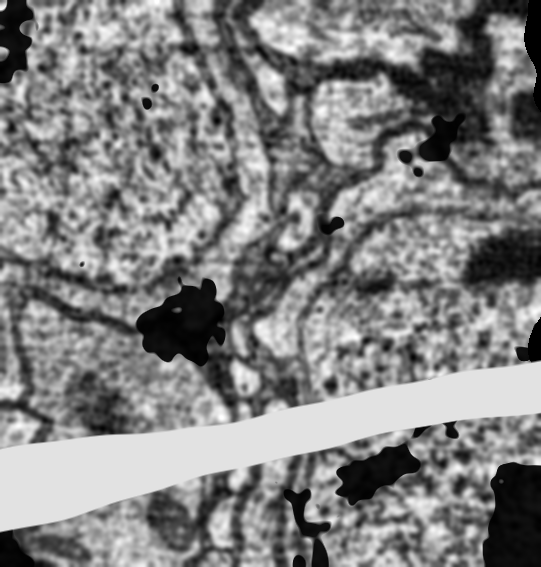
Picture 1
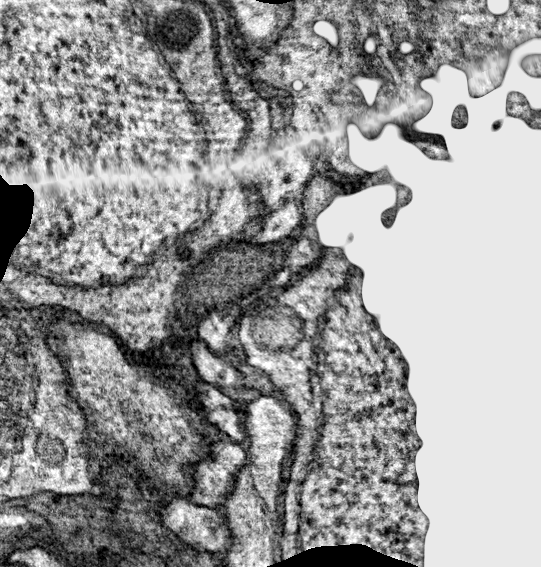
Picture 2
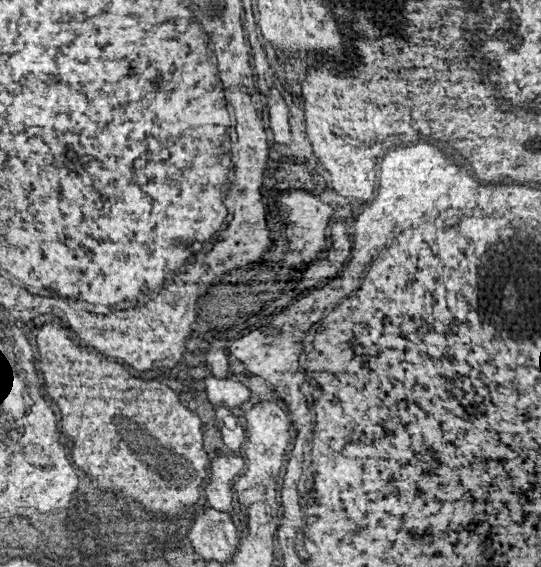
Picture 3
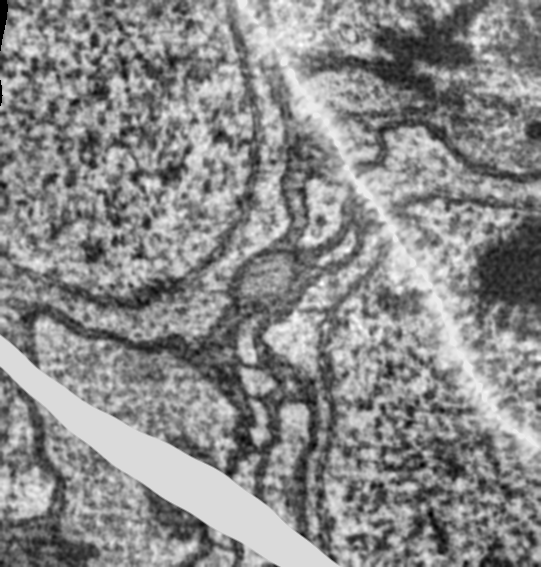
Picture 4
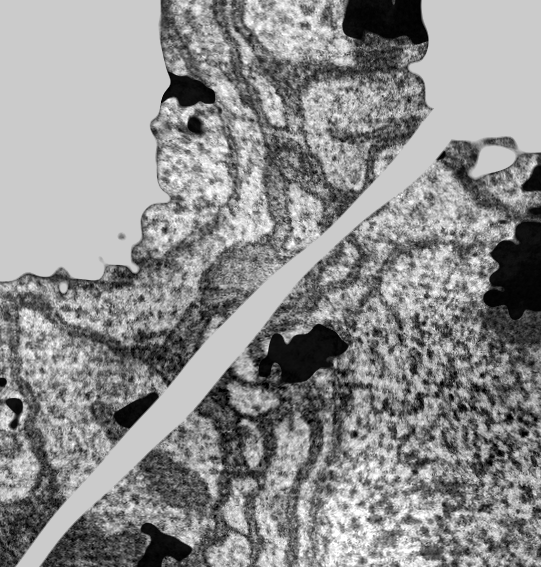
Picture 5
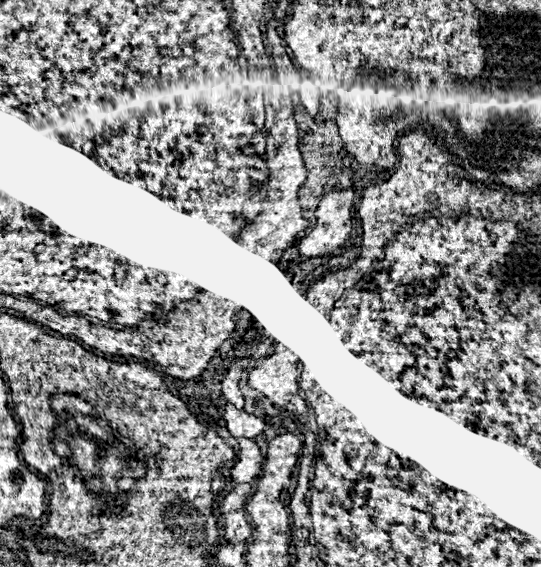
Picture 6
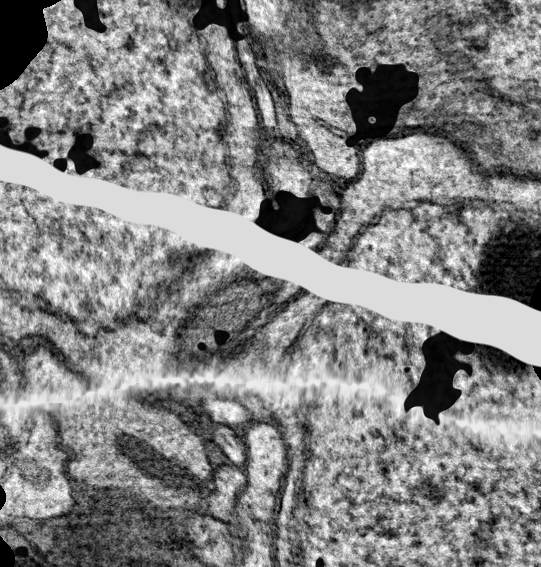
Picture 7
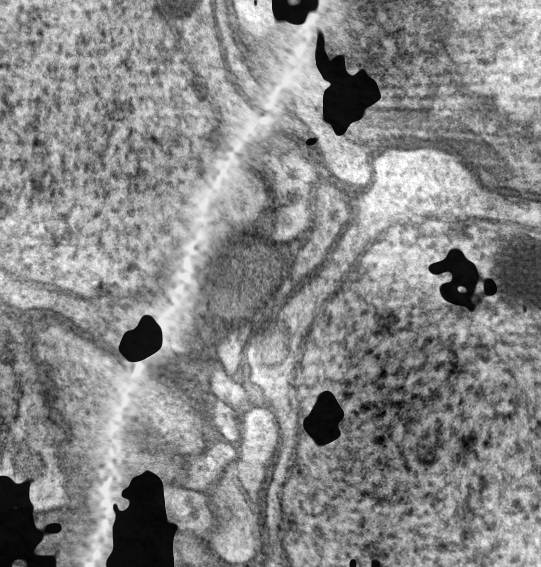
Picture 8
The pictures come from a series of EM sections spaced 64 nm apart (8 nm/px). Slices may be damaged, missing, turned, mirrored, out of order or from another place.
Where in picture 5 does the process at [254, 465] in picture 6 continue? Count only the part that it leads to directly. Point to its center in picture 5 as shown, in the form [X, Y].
[254, 446]

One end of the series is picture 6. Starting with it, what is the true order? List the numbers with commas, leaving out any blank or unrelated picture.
6, 1, 4, 5, 3, 7, 8, 2

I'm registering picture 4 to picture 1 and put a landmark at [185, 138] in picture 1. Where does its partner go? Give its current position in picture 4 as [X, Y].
[210, 155]

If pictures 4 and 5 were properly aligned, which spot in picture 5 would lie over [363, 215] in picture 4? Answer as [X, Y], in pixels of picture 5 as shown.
[354, 245]

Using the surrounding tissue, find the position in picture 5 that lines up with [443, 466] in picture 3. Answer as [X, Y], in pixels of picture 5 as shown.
[456, 480]

